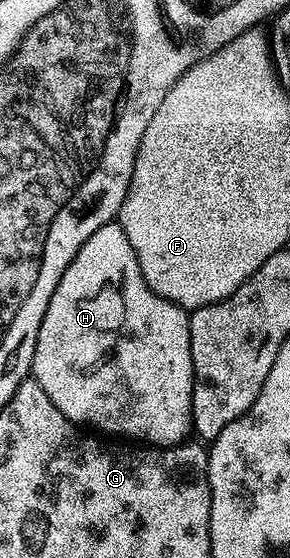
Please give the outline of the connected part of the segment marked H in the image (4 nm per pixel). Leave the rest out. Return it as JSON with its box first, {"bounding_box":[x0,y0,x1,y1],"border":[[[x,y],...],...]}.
{"bounding_box":[31,221,193,448],"border":[[[120,221],[108,222],[103,224],[103,228],[95,228],[95,232],[87,236],[87,244],[83,244],[75,260],[71,260],[67,272],[63,272],[51,296],[51,304],[47,304],[43,324],[39,324],[39,336],[35,340],[31,377],[39,384],[39,388],[43,388],[43,392],[47,392],[51,404],[55,404],[55,408],[59,408],[59,412],[63,412],[63,416],[67,416],[67,420],[71,420],[78,427],[92,428],[94,431],[102,430],[102,432],[97,432],[112,436],[117,440],[132,440],[134,443],[144,444],[149,448],[180,446],[190,437],[193,428],[193,361],[191,360],[189,316],[190,311],[176,306],[171,300],[159,296],[149,287],[147,280],[143,280],[143,272],[139,268],[137,250],[131,248],[131,240],[127,240]]]}

